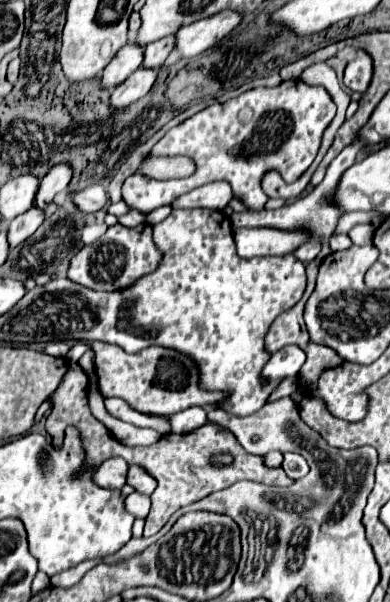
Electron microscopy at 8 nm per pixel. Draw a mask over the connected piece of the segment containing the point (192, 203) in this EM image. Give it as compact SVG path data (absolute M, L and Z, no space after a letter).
M226 181L196 187L172 201L172 209L224 209L232 199L232 189Z

